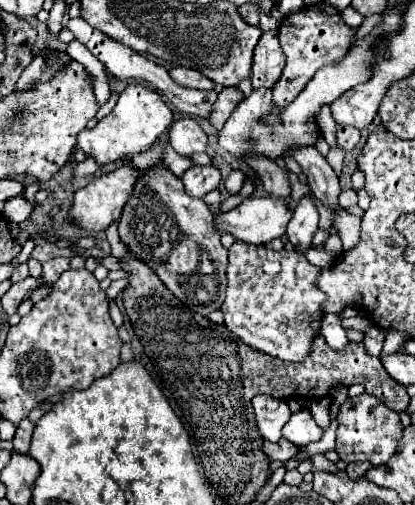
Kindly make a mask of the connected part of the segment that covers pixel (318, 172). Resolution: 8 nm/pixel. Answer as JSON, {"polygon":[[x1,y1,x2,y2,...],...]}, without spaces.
{"polygon":[[298,147,288,153,300,167,302,173,308,175,308,187,312,195,326,207,332,209,332,213,338,211,338,195,340,195,340,183,336,173,330,169,324,155,320,155,314,147]]}

